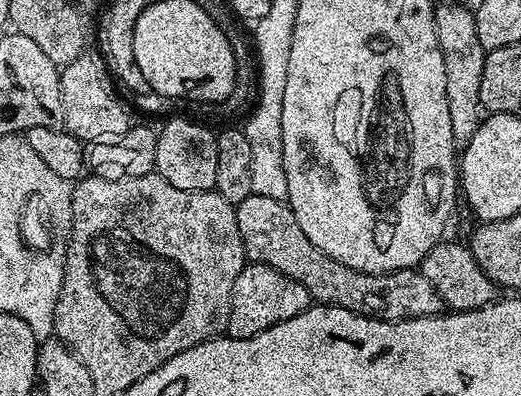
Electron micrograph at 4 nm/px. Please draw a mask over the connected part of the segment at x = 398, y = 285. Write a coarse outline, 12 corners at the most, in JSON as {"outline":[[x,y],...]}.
{"outline":[[285,200],[235,204],[245,260],[317,304],[391,323],[445,310],[423,270],[362,273],[322,253]]}

